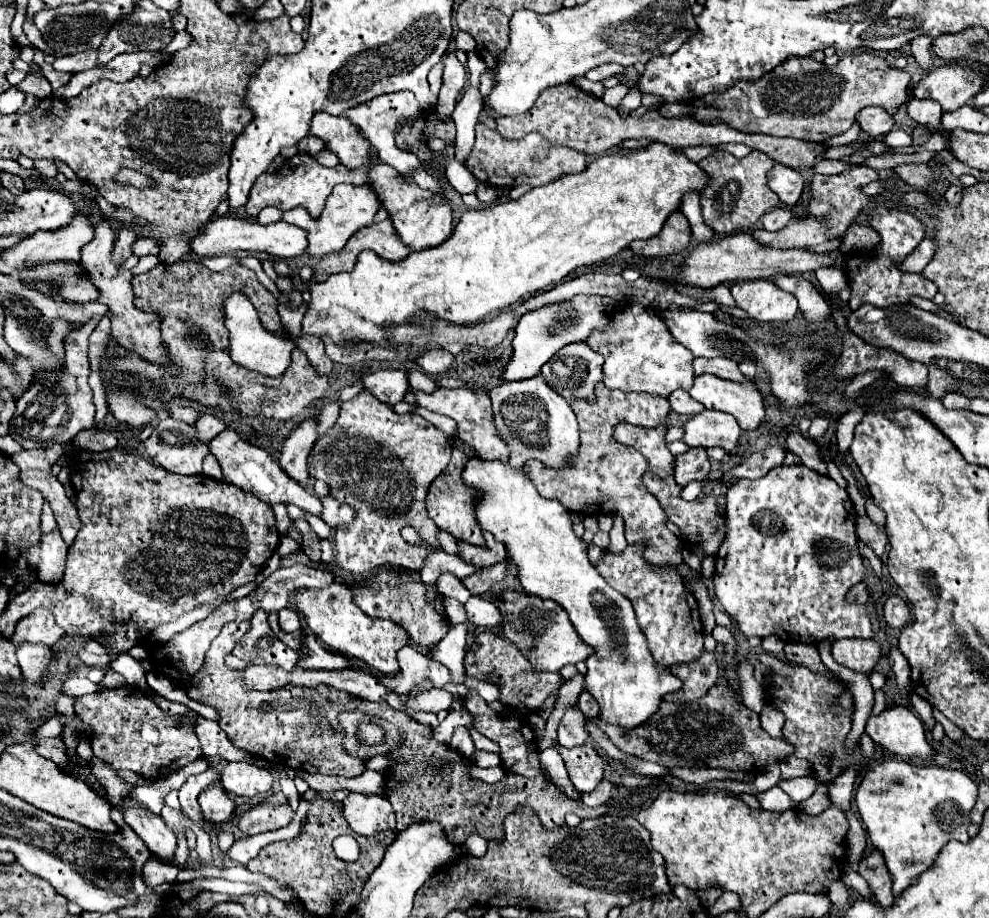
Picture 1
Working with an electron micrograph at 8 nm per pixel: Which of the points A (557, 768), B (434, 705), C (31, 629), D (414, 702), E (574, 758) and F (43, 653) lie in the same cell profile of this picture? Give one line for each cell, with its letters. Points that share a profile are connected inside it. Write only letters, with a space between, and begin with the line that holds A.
A
B D
C
E
F

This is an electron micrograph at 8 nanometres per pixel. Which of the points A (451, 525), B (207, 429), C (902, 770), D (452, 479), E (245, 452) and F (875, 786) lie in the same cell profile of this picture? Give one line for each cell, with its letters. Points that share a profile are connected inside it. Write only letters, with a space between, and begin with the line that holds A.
A D
B
C F
E

